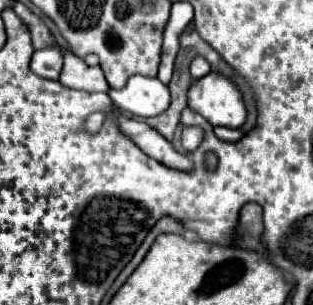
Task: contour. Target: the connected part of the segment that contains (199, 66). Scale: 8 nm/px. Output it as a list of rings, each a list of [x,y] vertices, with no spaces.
[[[198,55],[198,57],[194,57],[192,63],[190,63],[190,73],[192,73],[194,79],[204,77],[206,73],[210,73],[210,63],[208,63],[202,55]]]

